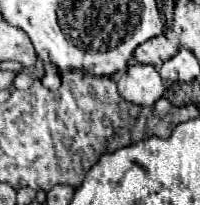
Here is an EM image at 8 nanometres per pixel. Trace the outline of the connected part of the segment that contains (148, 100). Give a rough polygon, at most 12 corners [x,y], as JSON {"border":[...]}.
{"border":[[133,64],[119,80],[119,94],[151,106],[165,92],[159,72]]}

